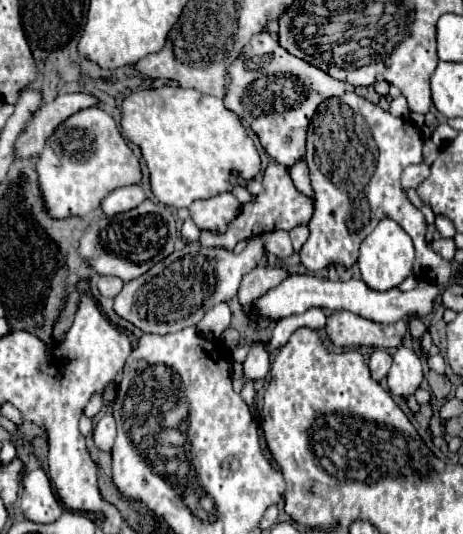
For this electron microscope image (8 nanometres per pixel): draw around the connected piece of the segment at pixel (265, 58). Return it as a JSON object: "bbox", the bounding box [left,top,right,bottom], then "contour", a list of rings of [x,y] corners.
{"bbox":[224,31,348,167],"contour":[[[268,31],[256,33],[250,43],[242,49],[228,69],[230,85],[224,97],[226,109],[246,121],[258,135],[262,147],[278,163],[292,167],[296,159],[306,153],[306,129],[310,125],[316,107],[330,97],[342,95],[348,85],[344,81],[332,79],[328,73],[308,65],[306,61],[290,55],[280,47]]]}

